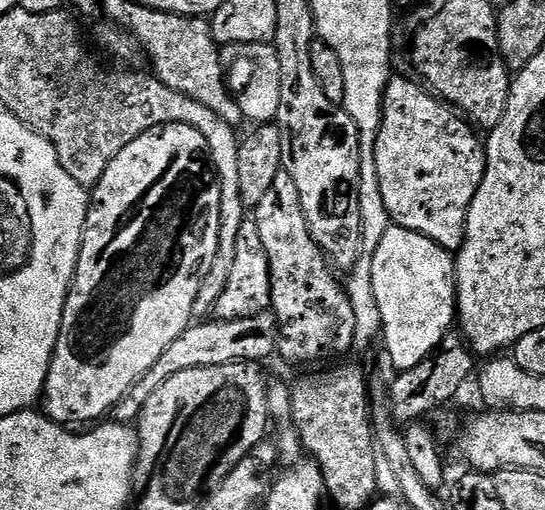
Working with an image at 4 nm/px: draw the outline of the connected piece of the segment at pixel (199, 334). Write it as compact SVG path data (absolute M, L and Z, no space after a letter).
M268 311L258 313L249 319L229 319L220 321L208 319L193 323L165 351L161 359L145 371L142 379L111 409L109 417L114 424L134 426L145 411L145 403L157 392L157 387L165 383L165 379L173 379L181 371L193 371L197 367L221 367L222 365L235 365L239 361L254 361L263 363L266 357L275 357L279 348L279 324L274 313Z

